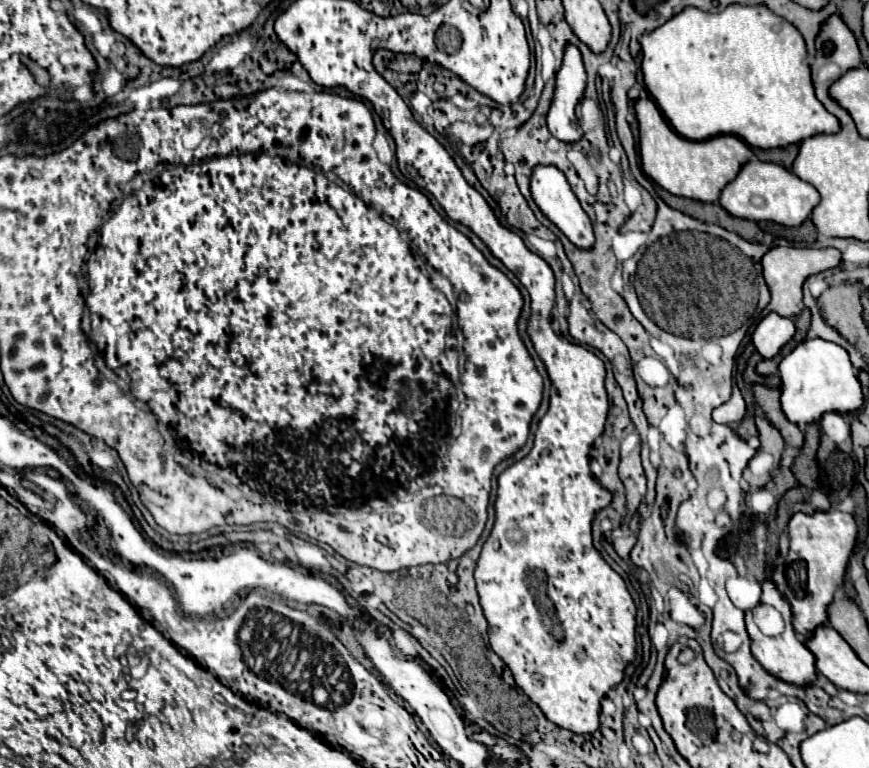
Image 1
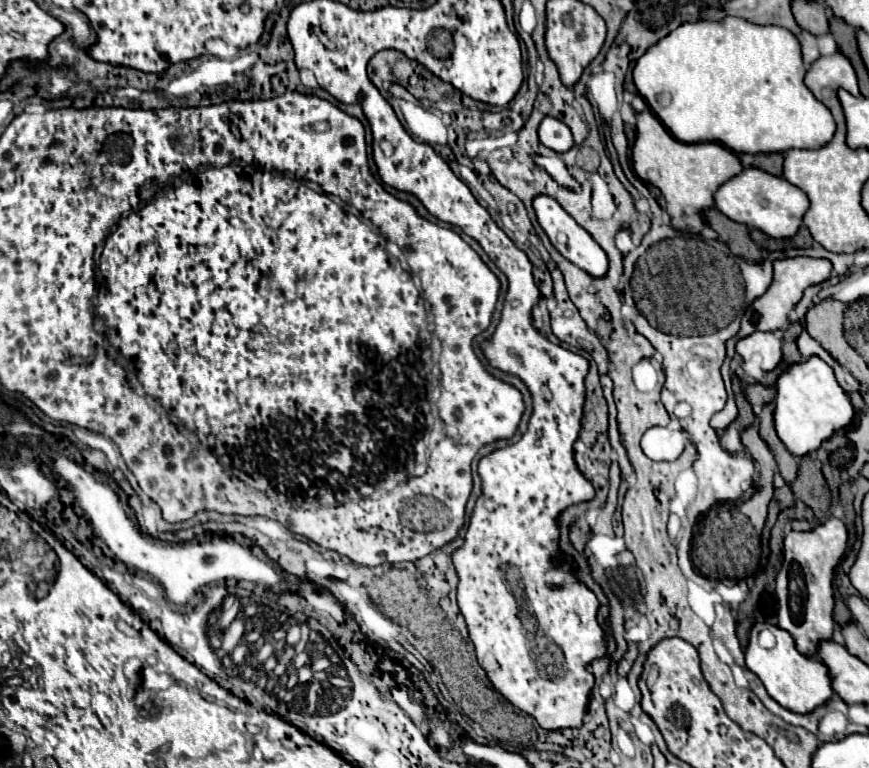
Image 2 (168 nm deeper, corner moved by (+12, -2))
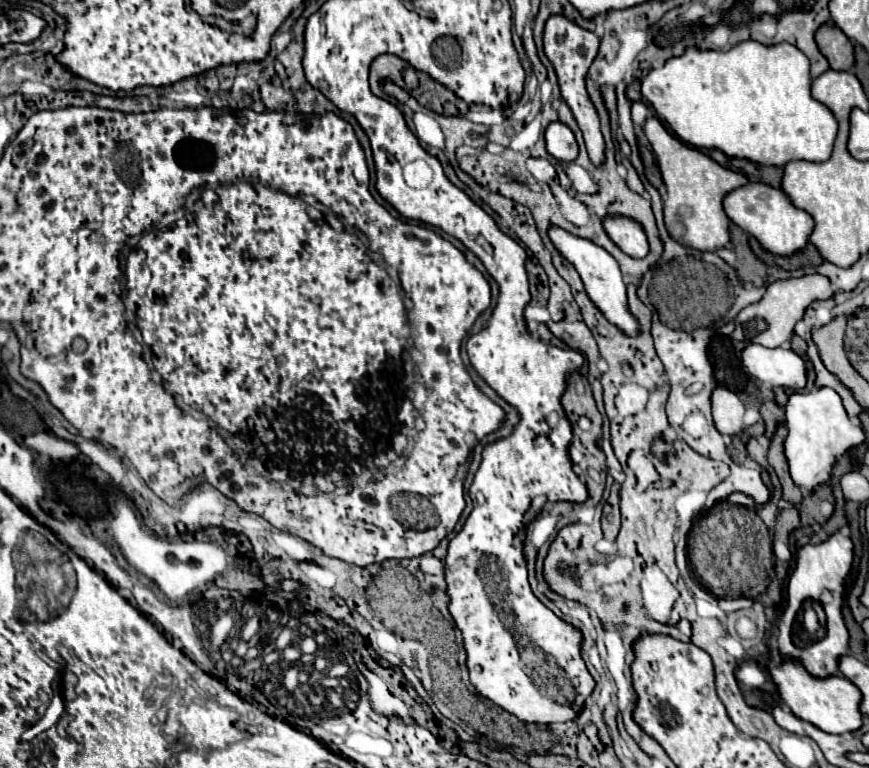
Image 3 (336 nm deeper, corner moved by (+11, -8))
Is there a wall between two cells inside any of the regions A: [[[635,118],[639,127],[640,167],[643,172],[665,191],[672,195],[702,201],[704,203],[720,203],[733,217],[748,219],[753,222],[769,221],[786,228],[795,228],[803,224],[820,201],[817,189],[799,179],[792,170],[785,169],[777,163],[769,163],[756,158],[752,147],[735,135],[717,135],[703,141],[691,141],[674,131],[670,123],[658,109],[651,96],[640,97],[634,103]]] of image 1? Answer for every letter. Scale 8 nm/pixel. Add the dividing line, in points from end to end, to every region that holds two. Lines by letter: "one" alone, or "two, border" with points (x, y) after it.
A: two, border (754, 157), (721, 190), (719, 202)

